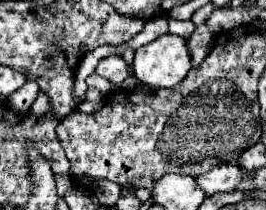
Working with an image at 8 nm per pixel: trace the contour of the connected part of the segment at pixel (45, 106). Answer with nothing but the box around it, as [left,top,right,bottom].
[30,92,50,116]

